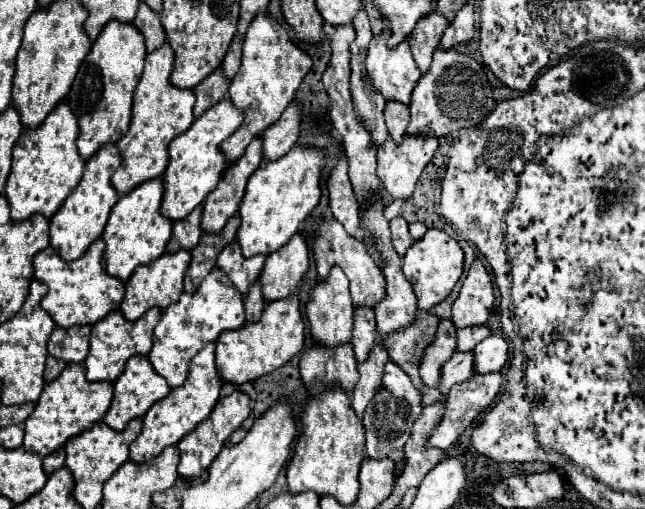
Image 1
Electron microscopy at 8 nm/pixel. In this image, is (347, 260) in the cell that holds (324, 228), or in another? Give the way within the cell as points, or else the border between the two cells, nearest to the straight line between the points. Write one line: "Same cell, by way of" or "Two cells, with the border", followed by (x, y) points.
Same cell, by way of (347, 249)

